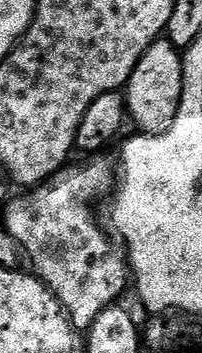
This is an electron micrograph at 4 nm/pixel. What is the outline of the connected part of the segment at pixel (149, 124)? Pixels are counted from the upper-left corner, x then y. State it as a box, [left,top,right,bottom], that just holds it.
[125,41,183,135]

